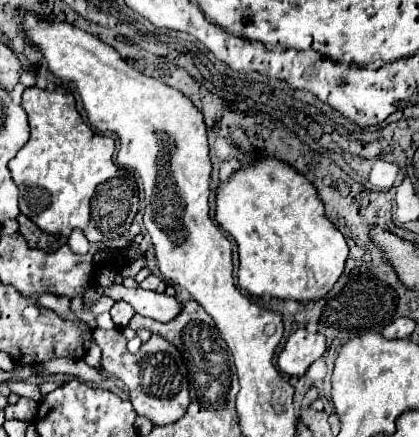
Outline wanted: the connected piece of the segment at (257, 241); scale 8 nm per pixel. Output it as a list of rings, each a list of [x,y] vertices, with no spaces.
[[[268,158],[238,170],[228,182],[222,182],[216,194],[216,222],[238,244],[240,270],[238,284],[252,296],[270,296],[278,300],[314,300],[324,298],[344,272],[348,260],[348,244],[336,226],[324,216],[324,204],[316,188],[288,164]]]

